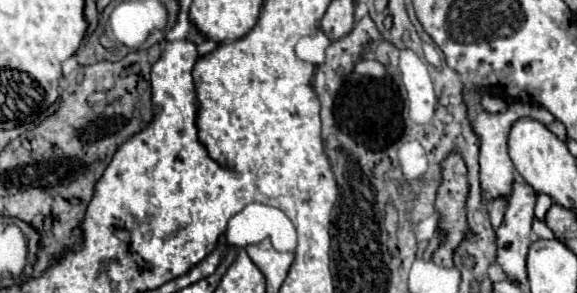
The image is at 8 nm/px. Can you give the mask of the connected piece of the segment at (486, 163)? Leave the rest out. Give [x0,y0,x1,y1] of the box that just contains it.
[464,87,532,201]

